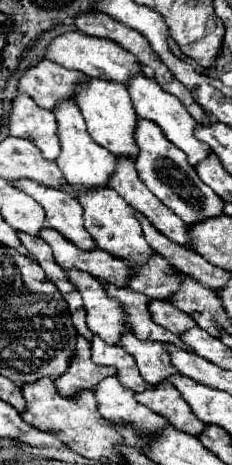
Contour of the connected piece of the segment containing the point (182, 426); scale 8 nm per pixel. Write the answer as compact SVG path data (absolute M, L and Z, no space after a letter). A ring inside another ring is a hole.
M165 383L163 387L155 387L151 391L135 393L135 397L151 411L163 415L177 431L197 437L205 429L205 423L193 415L193 411L187 407L181 393L171 383Z

